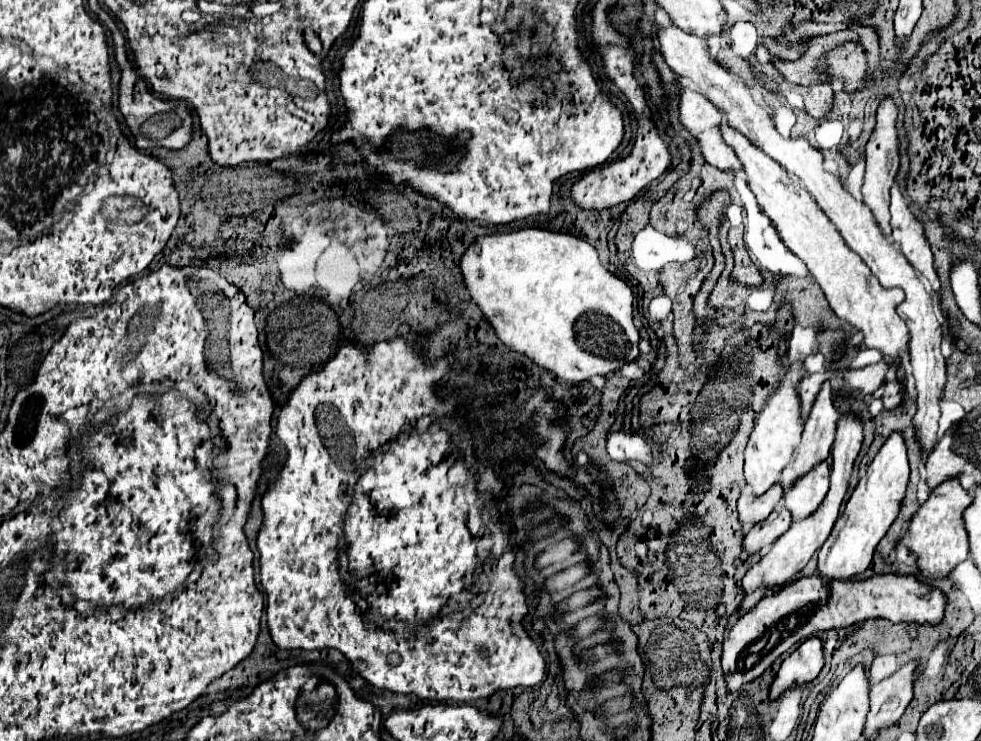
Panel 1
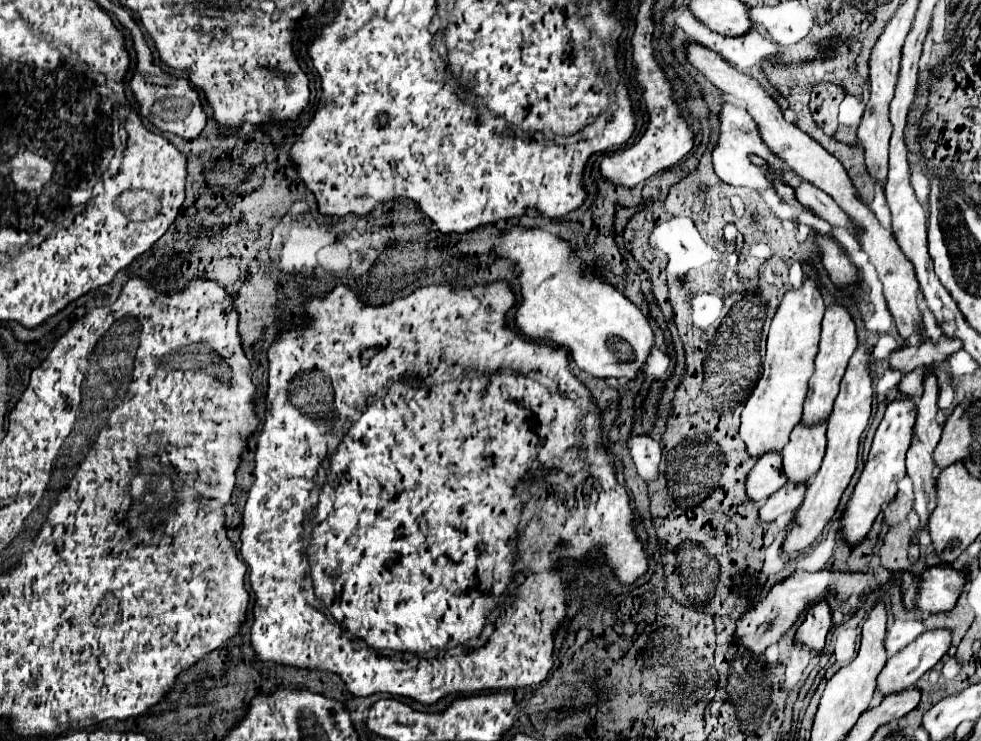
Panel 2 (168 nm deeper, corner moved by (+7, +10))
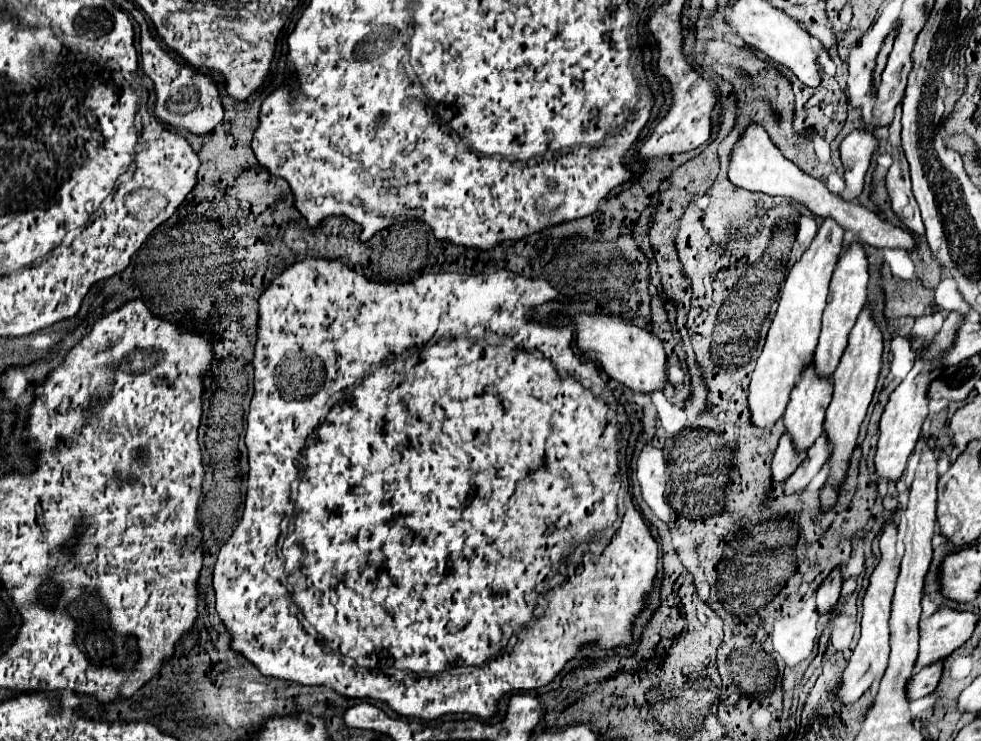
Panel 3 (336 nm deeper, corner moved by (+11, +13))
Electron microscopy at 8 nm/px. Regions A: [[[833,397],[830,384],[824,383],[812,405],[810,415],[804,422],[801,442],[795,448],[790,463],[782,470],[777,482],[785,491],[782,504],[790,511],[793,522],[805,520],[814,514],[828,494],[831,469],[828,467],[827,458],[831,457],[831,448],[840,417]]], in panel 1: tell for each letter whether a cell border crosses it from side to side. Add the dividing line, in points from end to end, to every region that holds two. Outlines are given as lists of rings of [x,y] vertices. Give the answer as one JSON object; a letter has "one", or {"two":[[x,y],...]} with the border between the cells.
{"A":{"two":[[826,461],[822,460],[819,462],[785,491]]}}

